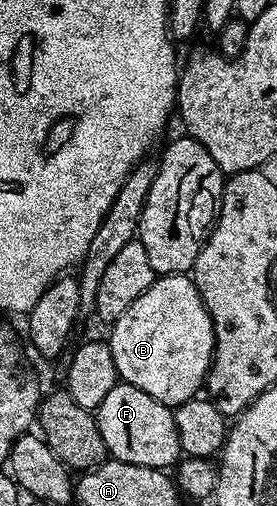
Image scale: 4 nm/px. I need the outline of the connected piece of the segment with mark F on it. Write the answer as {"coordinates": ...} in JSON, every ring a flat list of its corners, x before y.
{"coordinates":[[120,381,113,389,109,389,105,401,101,401,97,408,97,418,110,458,120,459,129,465,160,469,170,468,180,462,181,452,174,410,149,397,149,393,141,393,141,389]]}

